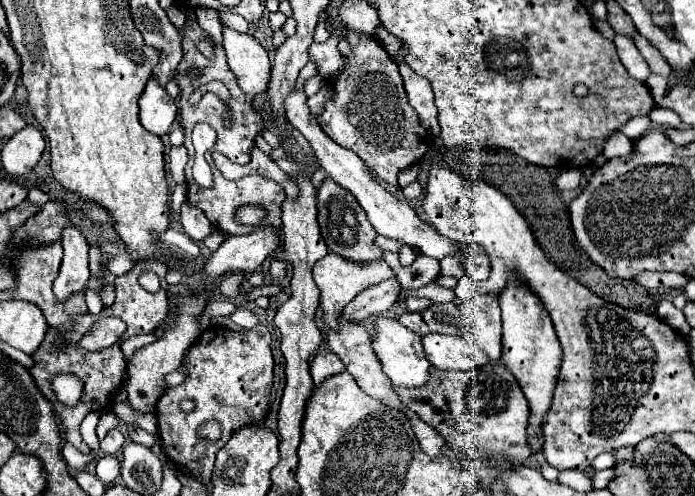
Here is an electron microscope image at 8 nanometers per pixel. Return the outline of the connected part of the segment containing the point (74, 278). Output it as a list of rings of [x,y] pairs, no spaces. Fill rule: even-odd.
[[[77,228],[63,230],[63,262],[57,280],[53,282],[53,292],[59,300],[69,298],[71,294],[83,292],[89,282],[89,268],[87,268],[87,250],[89,244],[85,242],[83,234]]]

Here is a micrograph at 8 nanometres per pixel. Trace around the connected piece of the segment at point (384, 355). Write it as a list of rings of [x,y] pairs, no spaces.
[[[377,318],[373,322],[373,334],[375,334],[375,354],[383,364],[383,372],[389,376],[389,380],[395,386],[403,386],[403,388],[417,388],[423,386],[425,382],[429,382],[429,370],[431,364],[423,354],[423,346],[421,346],[421,338],[417,334],[413,334],[411,330],[407,330],[405,326],[399,324],[399,320],[391,320],[391,318]]]

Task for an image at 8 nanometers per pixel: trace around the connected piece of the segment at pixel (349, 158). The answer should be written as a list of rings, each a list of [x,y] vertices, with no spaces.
[[[291,92],[285,100],[285,108],[287,108],[287,116],[289,116],[289,122],[295,124],[303,136],[309,140],[309,144],[313,146],[317,158],[319,158],[319,164],[327,170],[327,174],[341,186],[345,186],[355,198],[357,202],[363,206],[363,210],[367,212],[369,216],[369,222],[373,224],[375,232],[381,234],[381,236],[387,236],[387,238],[395,238],[395,240],[403,240],[405,244],[409,244],[411,248],[425,254],[425,256],[431,256],[431,258],[445,258],[447,254],[453,254],[457,248],[461,248],[461,244],[455,244],[451,242],[449,238],[445,236],[439,236],[435,232],[433,226],[425,224],[417,212],[409,206],[409,202],[405,202],[403,198],[395,196],[393,192],[389,192],[375,176],[373,172],[369,170],[369,166],[357,156],[353,154],[351,150],[345,150],[341,148],[337,142],[333,142],[323,130],[321,126],[317,124],[317,116],[311,114],[311,110],[307,108],[307,98],[303,92]]]

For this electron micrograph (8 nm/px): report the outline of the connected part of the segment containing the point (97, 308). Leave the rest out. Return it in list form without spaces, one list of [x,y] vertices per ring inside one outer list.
[[[85,290],[85,300],[87,300],[87,308],[89,308],[89,314],[97,316],[101,310],[103,310],[103,302],[101,302],[101,296],[93,290]]]

